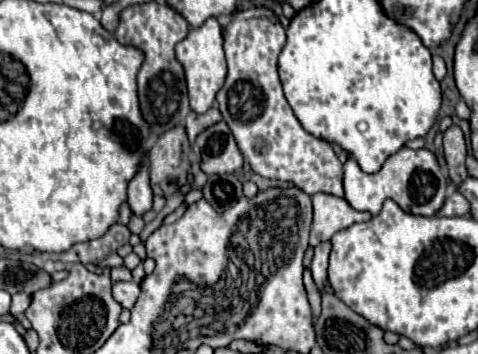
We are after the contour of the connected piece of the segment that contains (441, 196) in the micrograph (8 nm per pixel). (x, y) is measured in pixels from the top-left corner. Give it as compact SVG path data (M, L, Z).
M403 148L387 158L387 162L381 166L379 172L367 174L359 168L355 158L349 158L343 164L345 176L343 176L343 186L345 186L345 200L355 208L355 210L367 210L371 214L377 214L381 210L381 204L385 198L393 198L405 212L421 214L421 216L435 216L437 210L445 202L445 174L441 172L441 166L437 162L437 156L429 148Z

